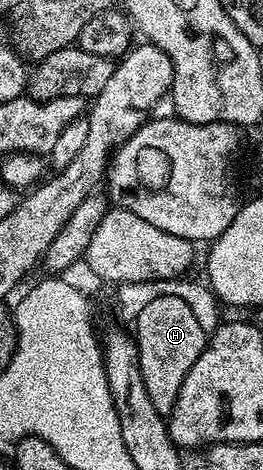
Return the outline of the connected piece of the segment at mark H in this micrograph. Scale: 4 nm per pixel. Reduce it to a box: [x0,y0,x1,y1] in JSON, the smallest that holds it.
[134,296,209,415]

